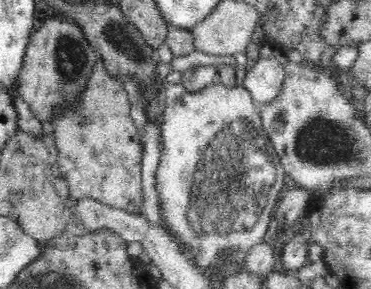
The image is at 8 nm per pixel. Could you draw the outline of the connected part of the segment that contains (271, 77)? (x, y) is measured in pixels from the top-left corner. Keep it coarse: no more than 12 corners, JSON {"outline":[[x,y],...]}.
{"outline":[[258,58],[240,82],[257,106],[282,91],[285,68],[275,58]]}

